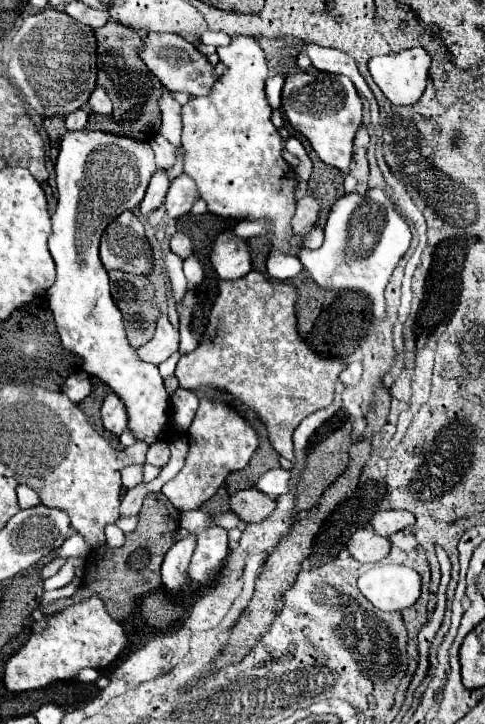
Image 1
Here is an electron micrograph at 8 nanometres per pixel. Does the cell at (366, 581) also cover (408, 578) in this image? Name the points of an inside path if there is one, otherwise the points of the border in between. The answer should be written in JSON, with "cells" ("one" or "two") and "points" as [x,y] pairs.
{"cells":"one","points":[[387,585]]}

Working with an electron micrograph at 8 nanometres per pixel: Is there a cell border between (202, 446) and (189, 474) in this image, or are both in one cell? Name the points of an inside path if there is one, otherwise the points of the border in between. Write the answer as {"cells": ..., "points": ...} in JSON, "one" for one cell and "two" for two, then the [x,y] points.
{"cells":"one","points":[[192,460]]}

